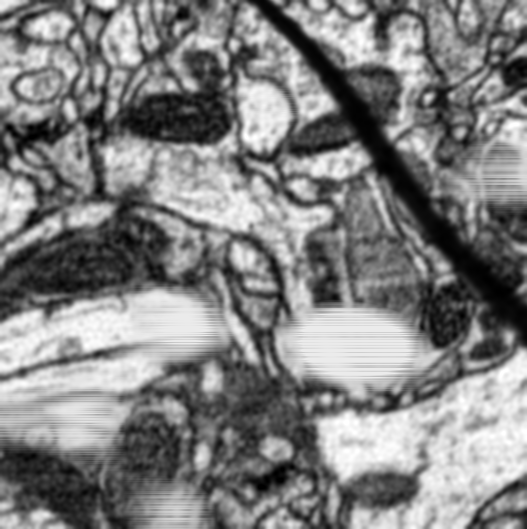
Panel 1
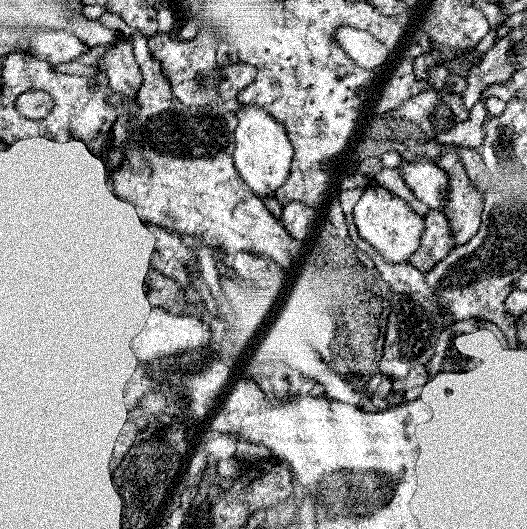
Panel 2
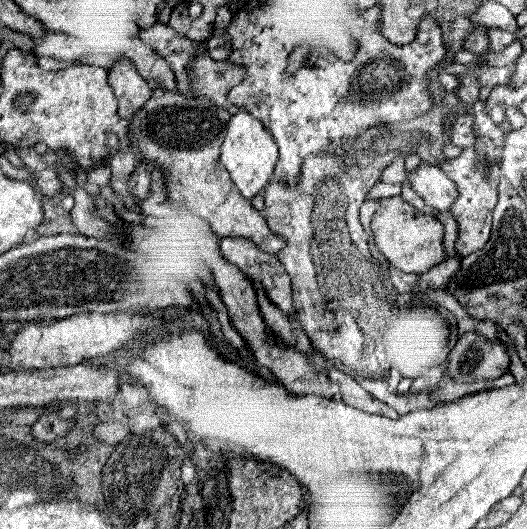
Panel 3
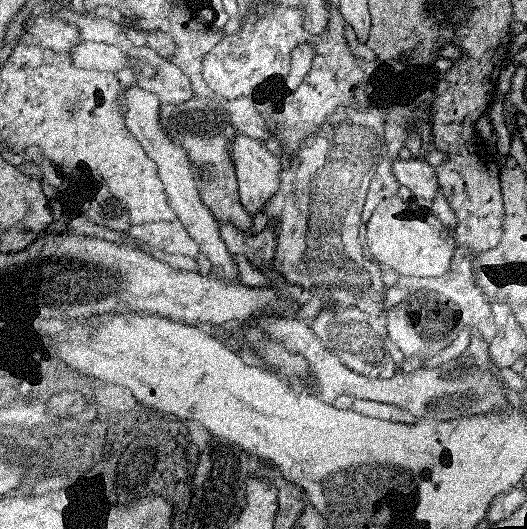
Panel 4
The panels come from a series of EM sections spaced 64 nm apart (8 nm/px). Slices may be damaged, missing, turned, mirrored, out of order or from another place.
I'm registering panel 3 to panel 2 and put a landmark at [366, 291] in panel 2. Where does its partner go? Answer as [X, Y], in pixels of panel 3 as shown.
[381, 298]

